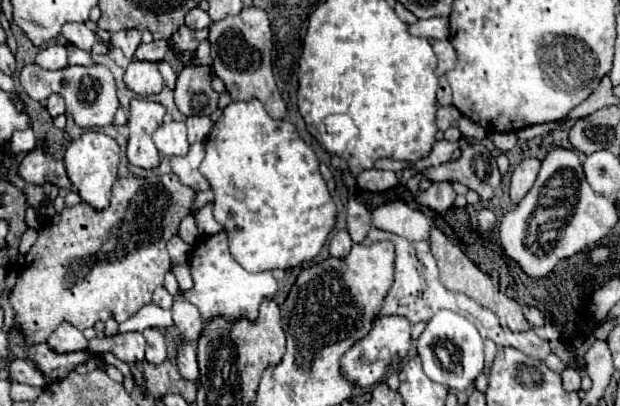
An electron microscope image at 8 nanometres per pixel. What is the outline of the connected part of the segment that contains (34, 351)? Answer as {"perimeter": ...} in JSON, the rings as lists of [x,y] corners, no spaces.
{"perimeter":[[[33,344],[29,348],[29,360],[35,362],[37,368],[41,368],[41,372],[45,372],[47,380],[61,380],[65,378],[69,372],[73,372],[77,366],[89,362],[91,358],[97,358],[99,354],[91,352],[91,350],[81,350],[81,352],[67,352],[67,354],[59,354],[53,352],[49,348],[49,344]]]}

